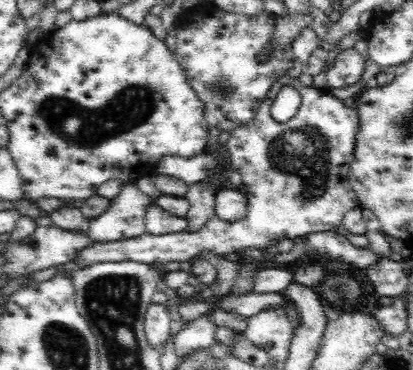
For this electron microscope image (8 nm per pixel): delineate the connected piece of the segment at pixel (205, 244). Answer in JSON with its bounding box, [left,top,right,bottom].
[70,77,358,269]

